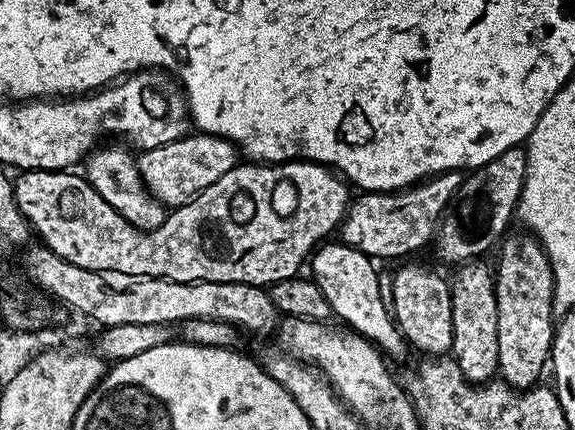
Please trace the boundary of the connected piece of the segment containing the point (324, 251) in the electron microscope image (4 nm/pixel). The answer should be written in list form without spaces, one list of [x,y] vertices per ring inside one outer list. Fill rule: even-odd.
[[[341,241],[331,242],[324,242],[310,256],[309,275],[321,289],[325,301],[329,301],[332,316],[340,315],[352,332],[363,336],[388,356],[408,350],[409,344],[396,327],[392,312],[389,310],[384,284],[383,287],[379,284],[379,271],[375,268],[378,266],[365,253]]]

